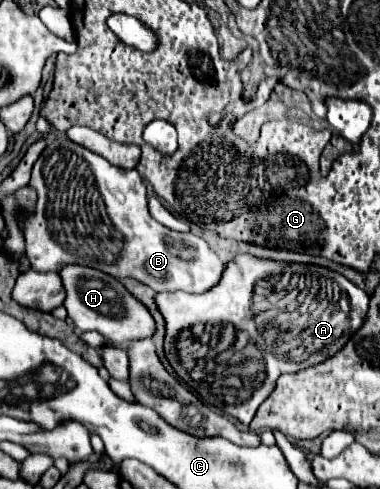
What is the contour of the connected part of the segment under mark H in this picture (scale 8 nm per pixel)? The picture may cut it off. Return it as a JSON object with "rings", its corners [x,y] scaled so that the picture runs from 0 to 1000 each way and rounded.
{"rings":[[[171,540],[155,552],[155,564],[166,577],[166,593],[176,601],[166,626],[176,630],[176,646],[192,654],[197,671],[250,675],[271,691],[313,708],[345,695],[392,691],[408,679],[408,658],[387,638],[387,630],[371,618],[361,618],[308,569],[282,564],[250,548],[203,544],[203,540]]]}

